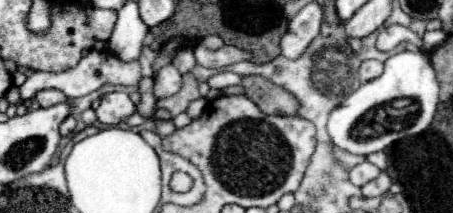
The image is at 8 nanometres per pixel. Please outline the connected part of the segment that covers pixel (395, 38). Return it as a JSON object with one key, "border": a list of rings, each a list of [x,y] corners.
{"border":[[[400,24],[382,28],[378,34],[376,48],[382,52],[388,52],[388,50],[394,50],[400,42],[416,42],[416,46],[422,48],[422,38],[416,32],[412,32],[408,26],[400,26]]]}

